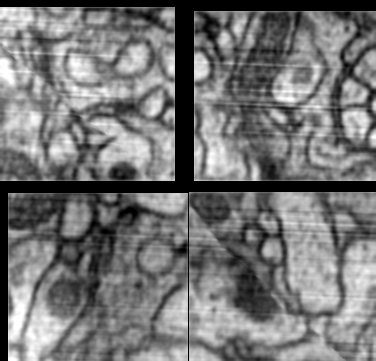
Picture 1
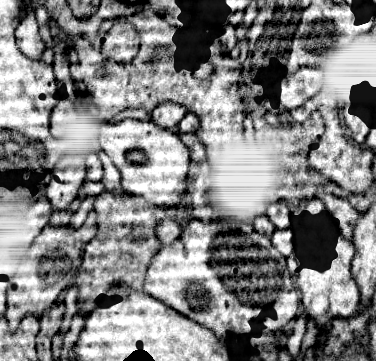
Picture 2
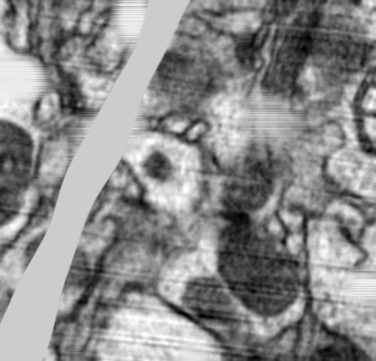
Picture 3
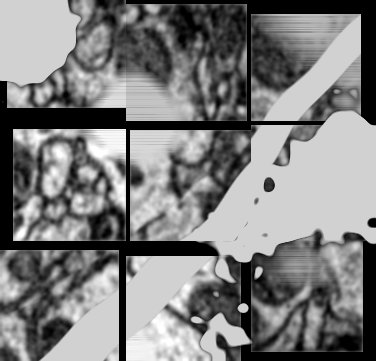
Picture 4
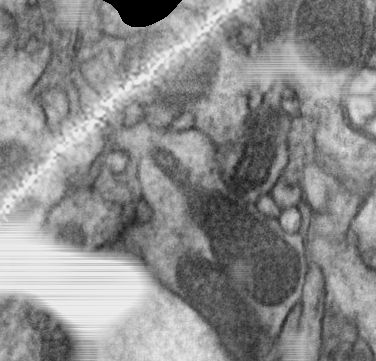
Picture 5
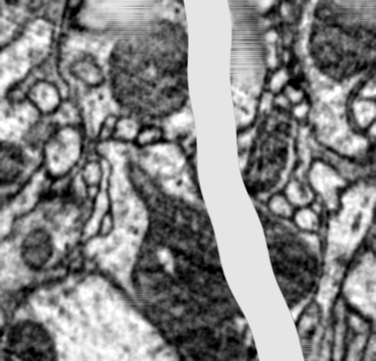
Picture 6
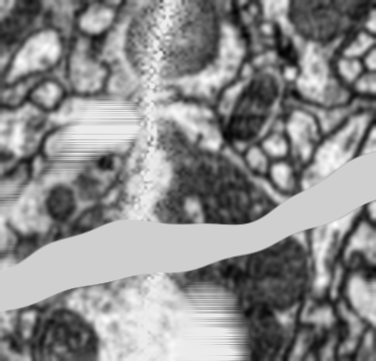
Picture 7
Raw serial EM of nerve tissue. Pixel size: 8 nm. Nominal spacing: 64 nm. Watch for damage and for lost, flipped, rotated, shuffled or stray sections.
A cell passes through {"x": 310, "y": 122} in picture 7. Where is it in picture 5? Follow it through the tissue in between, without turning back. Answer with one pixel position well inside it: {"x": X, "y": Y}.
{"x": 318, "y": 187}

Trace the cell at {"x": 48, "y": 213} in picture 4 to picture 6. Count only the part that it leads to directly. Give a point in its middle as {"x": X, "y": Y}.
{"x": 59, "y": 187}

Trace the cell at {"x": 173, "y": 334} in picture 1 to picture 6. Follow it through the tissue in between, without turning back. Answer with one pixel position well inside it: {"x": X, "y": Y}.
{"x": 206, "y": 281}

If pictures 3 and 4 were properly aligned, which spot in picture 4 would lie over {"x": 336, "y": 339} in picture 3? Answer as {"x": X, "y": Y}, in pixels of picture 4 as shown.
{"x": 340, "y": 324}

